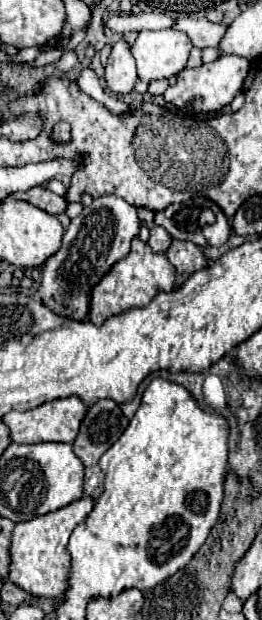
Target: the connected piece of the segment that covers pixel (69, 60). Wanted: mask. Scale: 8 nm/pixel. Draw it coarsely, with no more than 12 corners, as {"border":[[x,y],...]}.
{"border":[[75,51],[65,53],[55,67],[63,73],[77,65]]}

